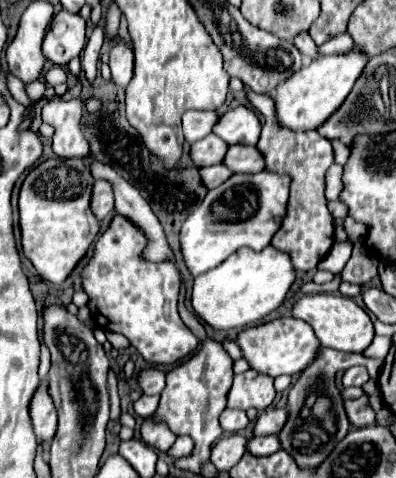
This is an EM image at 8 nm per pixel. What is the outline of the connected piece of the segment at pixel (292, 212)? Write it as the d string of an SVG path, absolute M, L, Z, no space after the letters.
M246 87L246 99L252 109L262 113L266 119L258 141L258 149L266 159L266 169L292 177L288 213L282 221L280 231L274 235L272 245L280 251L288 251L296 269L308 271L310 267L316 267L316 263L334 245L334 223L324 197L324 175L334 163L332 145L316 131L284 131L284 127L276 127L276 103L272 103L270 95L260 95Z

